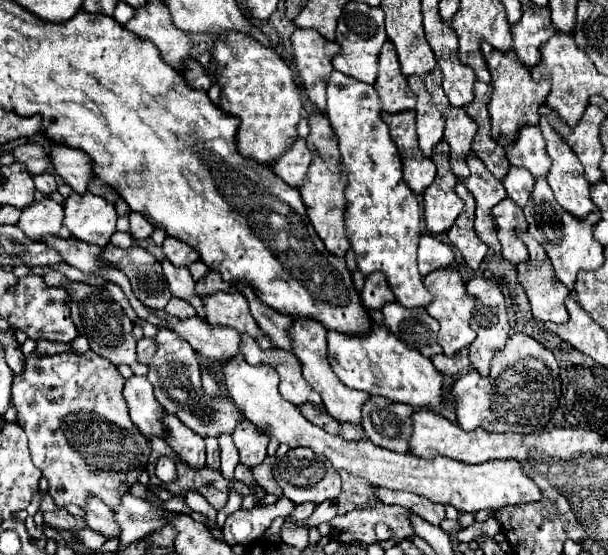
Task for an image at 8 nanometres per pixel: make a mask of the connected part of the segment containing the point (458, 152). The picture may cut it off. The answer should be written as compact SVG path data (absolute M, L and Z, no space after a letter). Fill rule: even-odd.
M437 68L433 72L429 72L429 76L425 76L425 86L427 86L429 94L433 96L433 104L445 116L443 140L451 146L451 156L449 156L451 170L455 176L465 178L465 176L469 176L465 156L471 150L471 142L473 142L473 136L477 132L477 124L463 108L453 108L449 104L441 84L443 84L443 76Z

